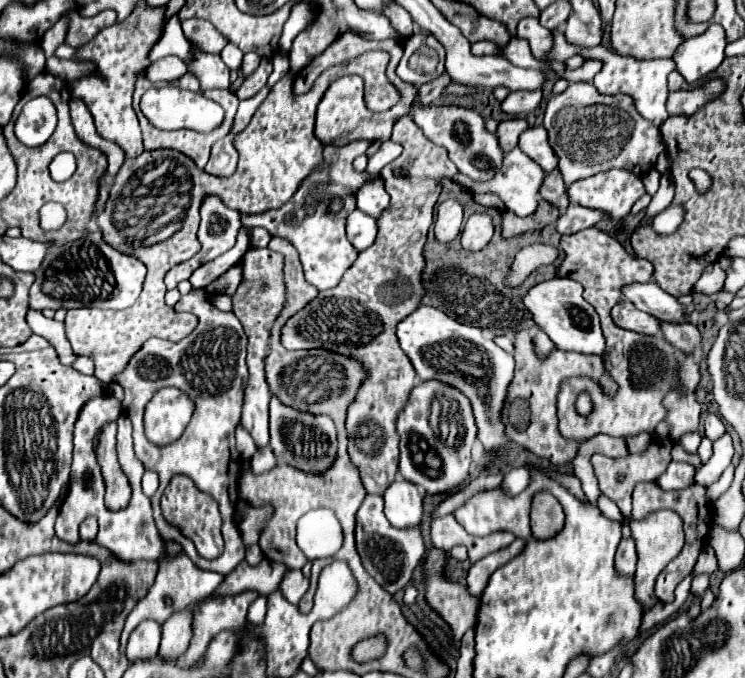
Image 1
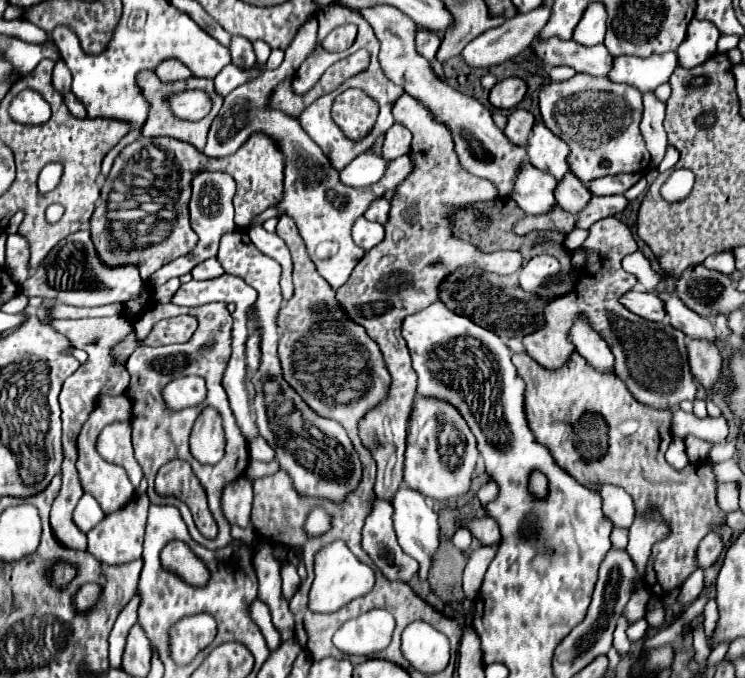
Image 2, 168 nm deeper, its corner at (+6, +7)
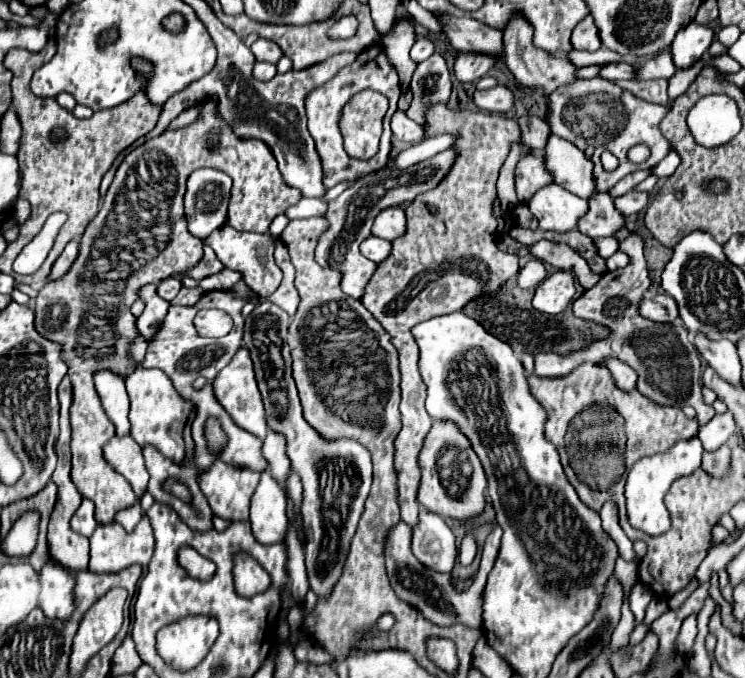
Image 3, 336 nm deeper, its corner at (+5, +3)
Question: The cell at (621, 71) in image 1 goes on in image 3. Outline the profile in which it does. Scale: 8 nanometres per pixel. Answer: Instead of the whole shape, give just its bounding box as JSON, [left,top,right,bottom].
[633,53,675,79]

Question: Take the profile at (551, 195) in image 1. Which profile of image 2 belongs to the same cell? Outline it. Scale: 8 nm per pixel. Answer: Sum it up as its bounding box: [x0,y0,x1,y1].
[556,173,592,215]

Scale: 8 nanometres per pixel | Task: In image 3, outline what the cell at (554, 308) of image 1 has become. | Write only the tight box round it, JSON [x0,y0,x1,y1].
[603,359,637,391]

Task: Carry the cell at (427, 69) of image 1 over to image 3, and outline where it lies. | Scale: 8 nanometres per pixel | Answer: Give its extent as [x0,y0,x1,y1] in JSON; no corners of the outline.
[411,39,435,63]

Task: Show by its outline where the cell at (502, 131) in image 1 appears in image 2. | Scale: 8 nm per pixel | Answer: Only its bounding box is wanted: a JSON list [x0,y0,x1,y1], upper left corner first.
[504,109,534,147]

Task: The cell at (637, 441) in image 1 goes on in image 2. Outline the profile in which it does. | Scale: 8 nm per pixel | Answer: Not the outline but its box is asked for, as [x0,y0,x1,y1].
[512,353,726,597]

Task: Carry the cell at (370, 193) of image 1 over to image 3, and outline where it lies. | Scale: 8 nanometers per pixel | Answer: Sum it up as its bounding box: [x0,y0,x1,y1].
[373,207,405,241]

